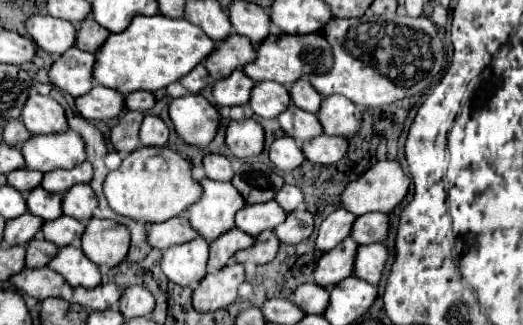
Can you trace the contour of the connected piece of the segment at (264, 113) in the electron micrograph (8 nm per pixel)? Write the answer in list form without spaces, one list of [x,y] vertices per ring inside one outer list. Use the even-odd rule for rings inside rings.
[[[256,82],[250,94],[250,108],[260,118],[276,118],[276,114],[284,112],[290,106],[288,88],[276,82]]]

